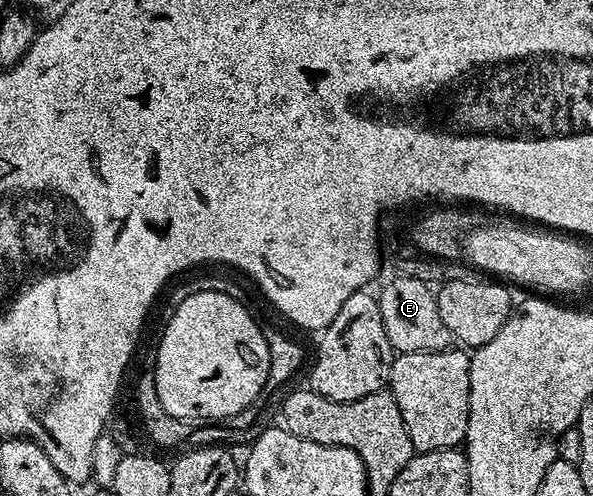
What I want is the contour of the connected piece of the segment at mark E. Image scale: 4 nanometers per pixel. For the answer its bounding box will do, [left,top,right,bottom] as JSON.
[377,277,452,354]

